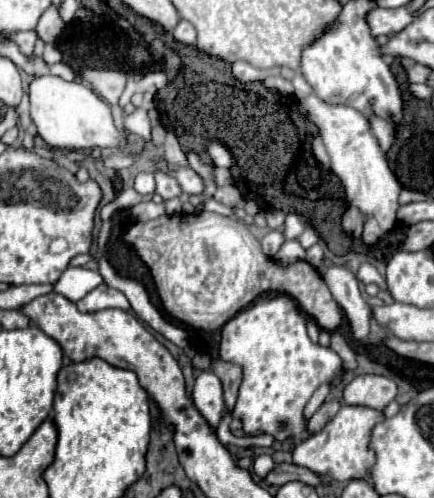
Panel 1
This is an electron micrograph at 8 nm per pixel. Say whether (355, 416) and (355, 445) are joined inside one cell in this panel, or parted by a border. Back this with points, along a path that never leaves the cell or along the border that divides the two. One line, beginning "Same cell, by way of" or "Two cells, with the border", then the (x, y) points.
Same cell, by way of (359, 431)

